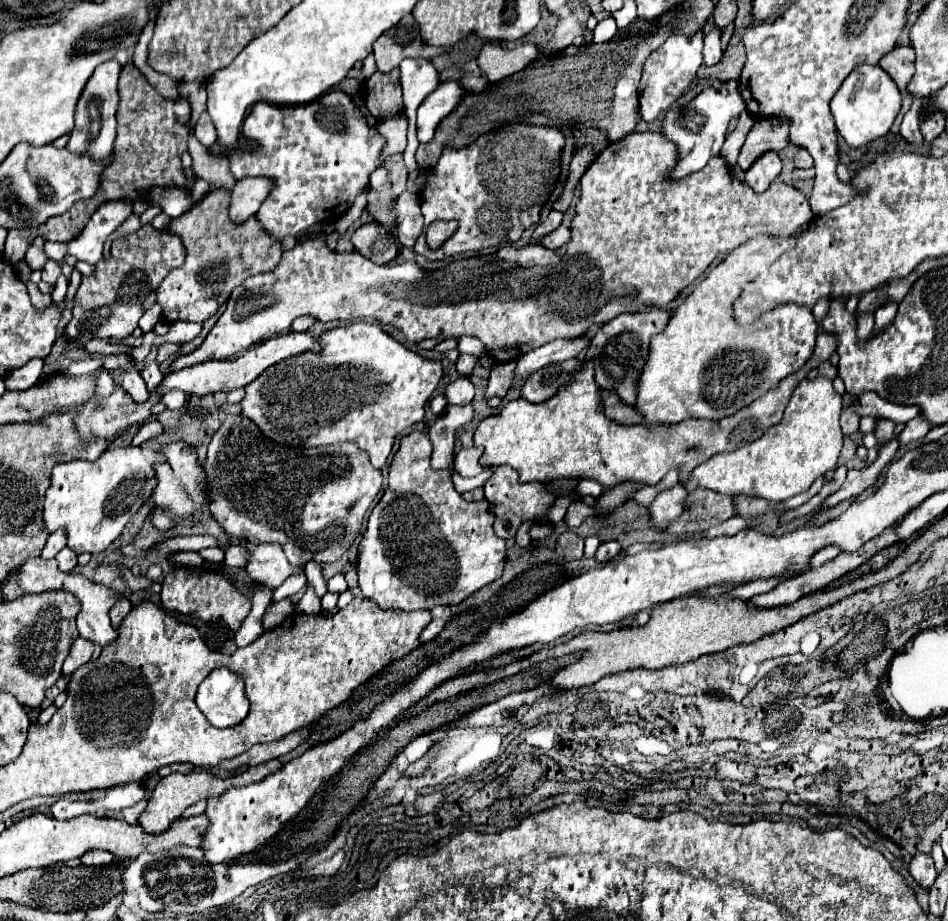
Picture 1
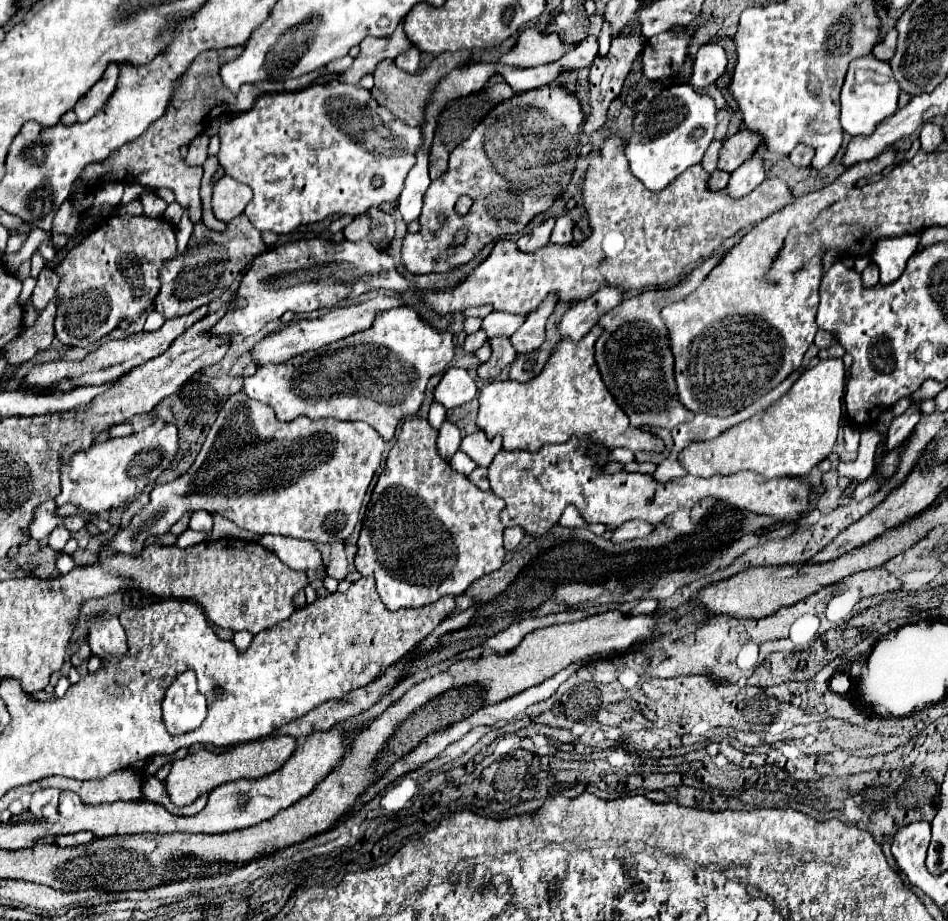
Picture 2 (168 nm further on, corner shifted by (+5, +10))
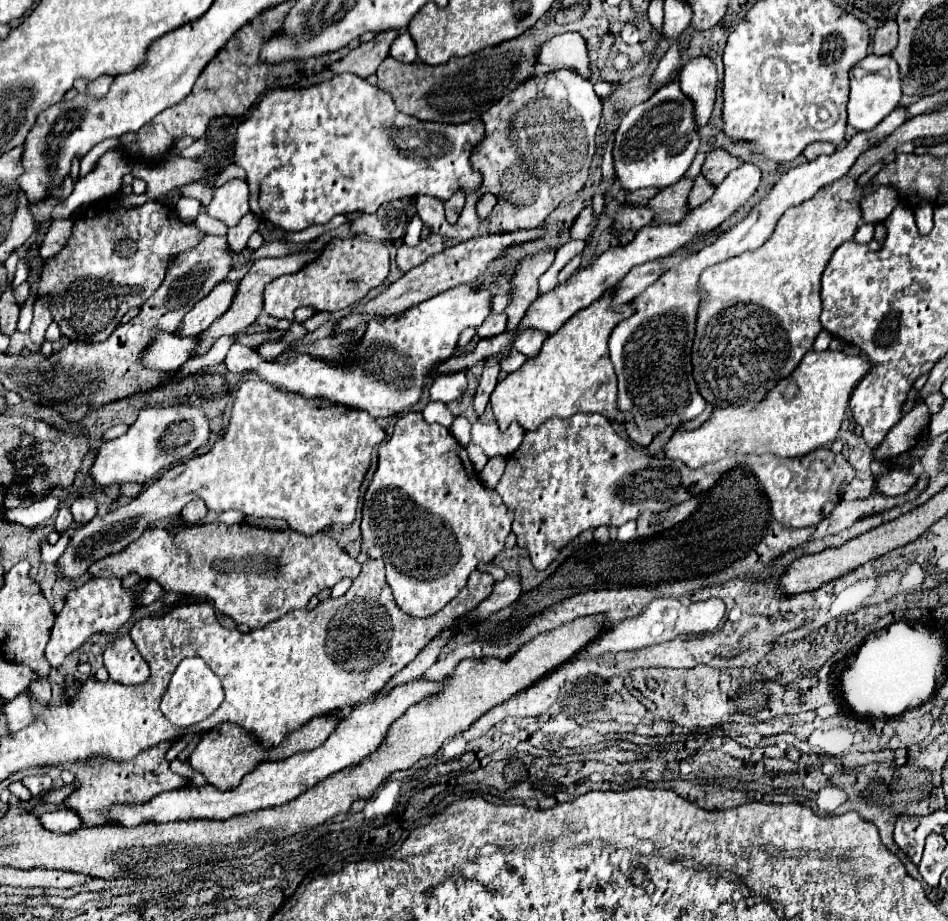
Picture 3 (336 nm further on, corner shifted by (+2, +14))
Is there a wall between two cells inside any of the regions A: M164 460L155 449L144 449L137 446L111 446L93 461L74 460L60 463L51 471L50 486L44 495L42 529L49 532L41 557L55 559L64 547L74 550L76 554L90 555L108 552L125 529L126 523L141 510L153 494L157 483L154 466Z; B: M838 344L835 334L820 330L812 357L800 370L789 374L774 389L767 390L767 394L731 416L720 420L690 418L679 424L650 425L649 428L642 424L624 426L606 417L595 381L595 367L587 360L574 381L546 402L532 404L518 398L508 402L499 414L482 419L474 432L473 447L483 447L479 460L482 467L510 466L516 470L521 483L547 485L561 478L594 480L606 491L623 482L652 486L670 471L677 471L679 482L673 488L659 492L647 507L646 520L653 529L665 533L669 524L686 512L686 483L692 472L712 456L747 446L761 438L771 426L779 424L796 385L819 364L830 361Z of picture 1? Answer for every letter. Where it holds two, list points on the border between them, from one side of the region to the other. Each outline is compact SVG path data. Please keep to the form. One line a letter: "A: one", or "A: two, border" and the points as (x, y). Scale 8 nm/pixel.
A: two, border (49, 534), (60, 528), (65, 533), (67, 546)
B: one

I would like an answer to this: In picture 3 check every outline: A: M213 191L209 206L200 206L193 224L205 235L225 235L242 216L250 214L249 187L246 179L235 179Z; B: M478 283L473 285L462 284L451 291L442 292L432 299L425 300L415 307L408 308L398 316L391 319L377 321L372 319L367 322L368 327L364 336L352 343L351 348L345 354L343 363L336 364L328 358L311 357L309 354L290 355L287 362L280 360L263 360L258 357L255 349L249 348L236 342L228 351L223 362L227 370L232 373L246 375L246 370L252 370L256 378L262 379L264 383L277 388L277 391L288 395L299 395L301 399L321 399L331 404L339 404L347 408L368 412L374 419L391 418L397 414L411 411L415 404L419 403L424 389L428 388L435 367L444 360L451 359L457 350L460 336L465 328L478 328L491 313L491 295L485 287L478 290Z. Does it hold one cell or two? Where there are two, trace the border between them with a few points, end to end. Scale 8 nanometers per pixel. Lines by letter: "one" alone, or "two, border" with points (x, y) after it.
A: two, border (206, 207), (205, 210), (212, 218), (219, 219), (229, 226)
B: one

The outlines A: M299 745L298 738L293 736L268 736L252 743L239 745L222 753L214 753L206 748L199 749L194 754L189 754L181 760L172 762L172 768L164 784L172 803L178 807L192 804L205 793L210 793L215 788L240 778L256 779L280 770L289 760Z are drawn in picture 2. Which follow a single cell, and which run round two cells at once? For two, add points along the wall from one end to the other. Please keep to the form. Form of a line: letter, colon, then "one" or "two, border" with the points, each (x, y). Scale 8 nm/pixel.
A: one

